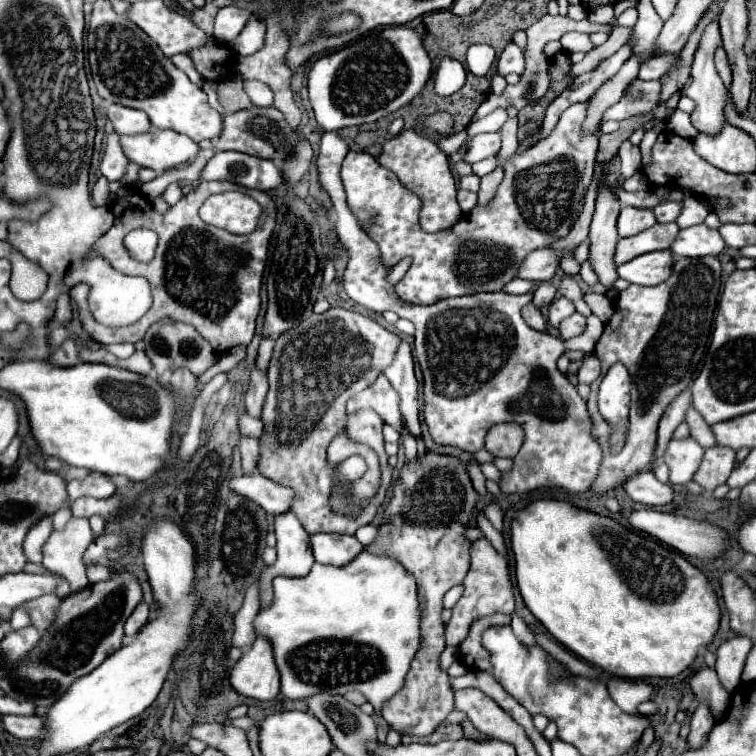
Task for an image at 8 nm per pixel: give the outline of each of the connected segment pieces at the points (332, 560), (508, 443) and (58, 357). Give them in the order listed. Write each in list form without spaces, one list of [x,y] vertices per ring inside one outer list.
[[[314,534],[310,536],[310,544],[316,562],[330,566],[346,566],[364,550],[354,536],[346,534]]]
[[[498,424],[486,436],[486,450],[498,458],[514,458],[522,446],[524,434],[518,424]]]
[[[66,340],[60,348],[54,350],[54,354],[52,354],[52,362],[54,362],[56,366],[62,366],[62,368],[76,366],[76,364],[80,362],[78,346],[76,346],[72,340]]]

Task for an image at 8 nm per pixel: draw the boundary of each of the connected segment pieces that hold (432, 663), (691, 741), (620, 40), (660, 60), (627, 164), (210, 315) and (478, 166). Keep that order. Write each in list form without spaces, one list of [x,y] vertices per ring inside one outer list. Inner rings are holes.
[[[426,452],[422,456],[416,456],[414,460],[406,462],[398,478],[392,486],[392,496],[388,504],[384,506],[382,522],[378,526],[378,536],[374,538],[372,544],[366,546],[370,554],[385,554],[400,562],[408,574],[416,578],[418,584],[418,600],[422,604],[422,618],[420,618],[420,634],[422,642],[418,648],[418,654],[412,660],[410,672],[406,674],[404,686],[398,694],[394,694],[384,706],[382,706],[382,718],[400,734],[410,734],[410,736],[428,736],[432,734],[438,724],[446,720],[446,716],[454,710],[454,690],[450,686],[450,676],[440,668],[438,660],[444,650],[444,622],[442,622],[442,598],[444,594],[460,584],[468,572],[470,564],[470,546],[472,542],[466,538],[466,528],[474,516],[474,506],[476,506],[478,494],[472,486],[472,480],[468,476],[466,464],[448,454],[438,454],[438,452]]]
[[[700,704],[690,720],[690,734],[686,738],[688,750],[700,750],[706,744],[706,738],[710,736],[712,726],[714,726],[714,718],[712,718],[708,706]]]
[[[618,26],[618,28],[614,28],[606,44],[598,46],[596,50],[590,50],[588,56],[586,56],[580,64],[572,64],[570,74],[572,74],[572,76],[578,76],[578,74],[582,74],[582,72],[588,72],[588,70],[596,68],[598,62],[602,62],[604,58],[612,56],[616,50],[620,50],[620,48],[630,40],[630,30],[634,30],[634,28],[628,28],[628,26]]]
[[[662,54],[662,56],[652,56],[640,66],[640,80],[658,80],[664,76],[670,68],[676,66],[676,54]]]
[[[630,140],[622,142],[622,146],[618,150],[618,156],[622,160],[622,176],[624,178],[630,178],[634,172],[640,170],[640,150]]]
[[[200,182],[198,188],[186,196],[180,198],[180,202],[176,202],[174,206],[168,208],[166,214],[160,214],[156,212],[154,208],[124,208],[120,214],[116,214],[116,220],[112,224],[112,228],[108,230],[108,234],[104,234],[100,238],[100,242],[96,244],[96,250],[120,272],[124,274],[136,274],[136,276],[144,276],[150,286],[152,286],[152,296],[154,296],[154,304],[152,308],[144,314],[146,320],[138,320],[130,326],[122,326],[118,330],[114,328],[106,328],[98,322],[94,322],[94,316],[90,314],[90,308],[88,308],[88,292],[90,292],[90,286],[88,284],[78,284],[70,290],[70,296],[76,300],[78,304],[78,310],[80,310],[80,320],[82,320],[82,326],[84,330],[100,344],[118,344],[118,342],[130,342],[130,344],[136,344],[138,340],[144,338],[146,330],[154,324],[154,322],[160,322],[162,318],[174,318],[176,322],[186,322],[190,326],[194,326],[202,338],[206,338],[210,344],[212,344],[212,350],[216,354],[224,354],[228,352],[230,348],[234,346],[248,346],[252,336],[254,336],[254,328],[256,328],[256,316],[260,312],[260,286],[262,286],[262,274],[264,274],[264,268],[266,268],[266,260],[268,260],[268,246],[270,246],[270,238],[272,238],[272,232],[276,228],[276,214],[278,214],[278,208],[276,208],[276,202],[272,196],[268,196],[266,192],[260,192],[260,190],[252,190],[252,188],[246,188],[248,194],[252,198],[256,198],[262,206],[262,226],[258,226],[252,234],[248,236],[236,236],[236,234],[230,234],[228,230],[222,230],[222,228],[214,228],[214,226],[208,226],[200,220],[198,216],[198,208],[200,208],[200,202],[204,202],[204,194],[216,194],[216,192],[226,192],[226,190],[244,190],[244,186],[238,186],[234,182]],[[134,228],[150,228],[158,234],[158,248],[156,248],[156,256],[150,260],[150,262],[140,262],[136,258],[130,256],[130,252],[126,250],[124,246],[124,236],[128,234],[128,230],[134,230]],[[186,232],[194,232],[202,238],[202,244],[200,246],[186,246]]]
[[[486,158],[486,160],[482,160],[482,162],[472,164],[472,170],[474,170],[476,176],[484,176],[484,174],[490,174],[496,166],[498,166],[498,160],[496,160],[496,158]]]

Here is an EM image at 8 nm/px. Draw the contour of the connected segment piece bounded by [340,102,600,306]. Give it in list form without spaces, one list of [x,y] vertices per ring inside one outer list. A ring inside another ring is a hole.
[[[584,102],[570,106],[557,123],[552,133],[544,142],[536,142],[530,150],[522,154],[514,154],[508,160],[500,160],[500,166],[504,168],[504,180],[498,186],[496,196],[486,204],[486,206],[476,206],[468,214],[462,214],[462,218],[450,228],[442,230],[436,234],[428,234],[420,228],[418,214],[422,200],[418,194],[412,194],[406,186],[398,182],[398,178],[380,166],[368,152],[348,152],[348,156],[342,162],[340,178],[346,190],[346,200],[354,216],[358,218],[360,226],[366,226],[370,218],[370,232],[368,236],[378,244],[380,256],[378,262],[386,268],[394,268],[400,260],[410,258],[412,264],[404,278],[394,286],[398,298],[410,304],[434,304],[442,298],[452,298],[452,296],[464,296],[464,294],[478,294],[478,292],[498,292],[502,290],[508,282],[518,278],[518,266],[522,266],[526,254],[538,248],[548,248],[556,240],[564,238],[574,222],[578,220],[578,214],[582,212],[584,206],[584,168],[586,162],[596,160],[596,150],[598,150],[598,134],[592,136],[582,136],[582,122],[586,116],[586,106]]]

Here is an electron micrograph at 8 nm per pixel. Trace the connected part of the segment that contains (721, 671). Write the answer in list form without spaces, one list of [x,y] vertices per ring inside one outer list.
[[[736,636],[728,642],[724,642],[716,652],[716,672],[722,682],[722,686],[730,692],[734,692],[740,684],[740,676],[744,670],[744,662],[748,652],[752,650],[754,642],[744,636]]]

